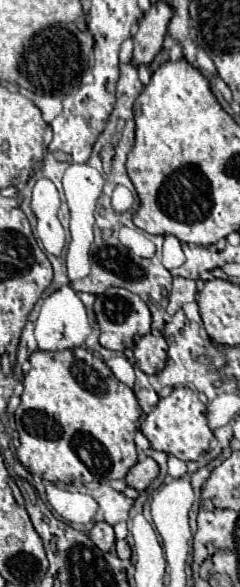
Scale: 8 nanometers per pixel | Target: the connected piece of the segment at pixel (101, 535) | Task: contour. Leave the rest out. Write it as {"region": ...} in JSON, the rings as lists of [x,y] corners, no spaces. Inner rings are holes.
{"region":[[[94,523],[90,529],[90,539],[100,551],[110,551],[114,547],[114,529],[108,523]]]}

